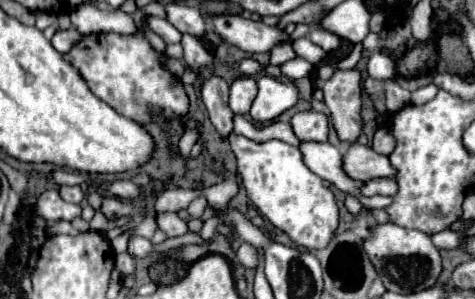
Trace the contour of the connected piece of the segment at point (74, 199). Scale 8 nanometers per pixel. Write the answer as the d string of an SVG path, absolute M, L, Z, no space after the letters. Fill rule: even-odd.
M62 185L60 187L60 197L64 199L64 201L68 201L68 203L82 203L84 201L84 191L78 187L78 185L74 185L74 187L68 187L68 185Z

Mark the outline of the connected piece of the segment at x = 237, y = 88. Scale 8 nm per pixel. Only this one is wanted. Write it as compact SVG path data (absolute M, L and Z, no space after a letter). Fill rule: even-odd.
M238 77L230 85L230 109L234 113L246 115L252 107L252 101L256 99L256 93L258 93L258 87L254 77Z

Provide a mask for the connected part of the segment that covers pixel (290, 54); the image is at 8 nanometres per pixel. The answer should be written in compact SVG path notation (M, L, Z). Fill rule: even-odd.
M285 43L282 45L277 45L270 51L270 64L275 66L280 66L283 63L292 60L296 57L291 43Z

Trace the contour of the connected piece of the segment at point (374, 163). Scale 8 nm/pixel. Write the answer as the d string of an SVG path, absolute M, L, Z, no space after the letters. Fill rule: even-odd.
M352 143L342 155L342 169L352 179L374 179L374 177L394 177L394 169L386 155L374 153L368 145Z

